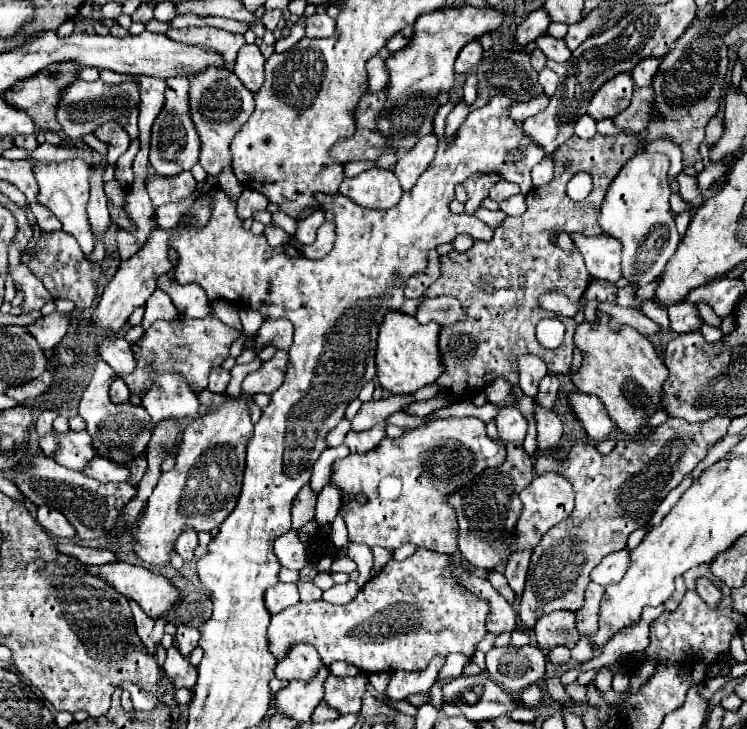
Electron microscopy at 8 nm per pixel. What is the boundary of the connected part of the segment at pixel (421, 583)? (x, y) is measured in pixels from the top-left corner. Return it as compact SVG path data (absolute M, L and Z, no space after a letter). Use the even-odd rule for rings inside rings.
M418 549L404 561L388 561L348 605L332 605L326 601L300 601L278 615L272 615L268 627L270 651L282 661L294 643L314 645L324 665L346 661L364 673L394 669L422 671L434 655L460 651L474 653L474 645L484 639L486 615L490 603L468 591L452 575L450 555ZM406 605L418 609L418 625L406 631Z

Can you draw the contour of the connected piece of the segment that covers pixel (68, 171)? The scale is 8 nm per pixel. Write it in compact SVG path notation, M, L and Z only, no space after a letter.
M82 159L40 165L40 169L36 169L38 203L52 211L52 215L60 221L62 230L76 237L76 241L80 243L86 255L92 249L92 231L88 229L90 225L88 225L88 213L86 213L86 205L90 199L90 175L92 175L92 165L88 165Z

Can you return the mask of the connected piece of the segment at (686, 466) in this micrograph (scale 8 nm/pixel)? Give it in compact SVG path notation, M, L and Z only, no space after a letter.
M668 417L668 421L650 435L618 441L608 455L602 455L590 443L576 443L570 447L566 459L556 459L552 455L536 459L538 475L554 471L570 481L576 495L576 507L570 517L546 533L532 551L518 613L526 631L534 629L536 621L552 611L580 611L584 607L590 571L602 557L626 547L628 535L646 525L666 493L678 487L680 481L694 471L706 457L708 447L726 435L728 425L730 417L714 417L706 423L688 423L684 419Z

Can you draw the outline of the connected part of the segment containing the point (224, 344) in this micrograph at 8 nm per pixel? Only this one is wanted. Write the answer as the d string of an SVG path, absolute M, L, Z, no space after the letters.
M178 315L174 321L156 321L136 343L132 343L132 353L136 359L136 369L122 377L132 393L142 393L144 385L148 385L148 377L152 371L180 371L190 389L194 393L200 393L208 385L208 373L212 367L222 365L222 361L228 357L228 349L234 339L238 339L242 333L234 331L232 327L224 325L218 317L208 315L204 319L190 319L184 315Z

